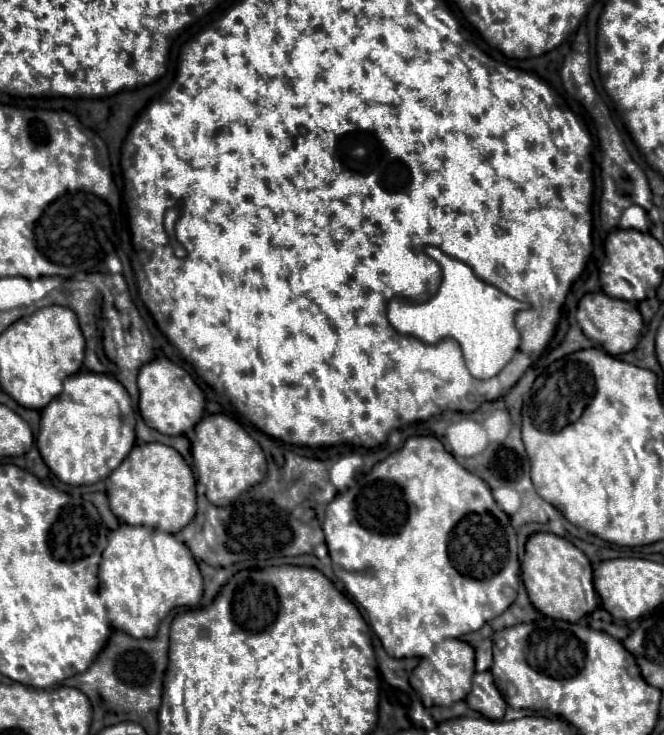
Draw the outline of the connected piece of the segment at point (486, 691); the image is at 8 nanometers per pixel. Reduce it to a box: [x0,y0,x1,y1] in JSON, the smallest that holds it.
[466,671,508,719]

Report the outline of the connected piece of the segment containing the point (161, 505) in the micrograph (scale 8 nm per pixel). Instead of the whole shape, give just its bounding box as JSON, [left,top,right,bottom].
[108,443,196,533]

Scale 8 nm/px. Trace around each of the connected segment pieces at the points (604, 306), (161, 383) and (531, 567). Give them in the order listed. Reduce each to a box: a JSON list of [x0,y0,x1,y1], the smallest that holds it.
[[576,293,642,355],[138,357,204,435],[522,533,598,623]]

